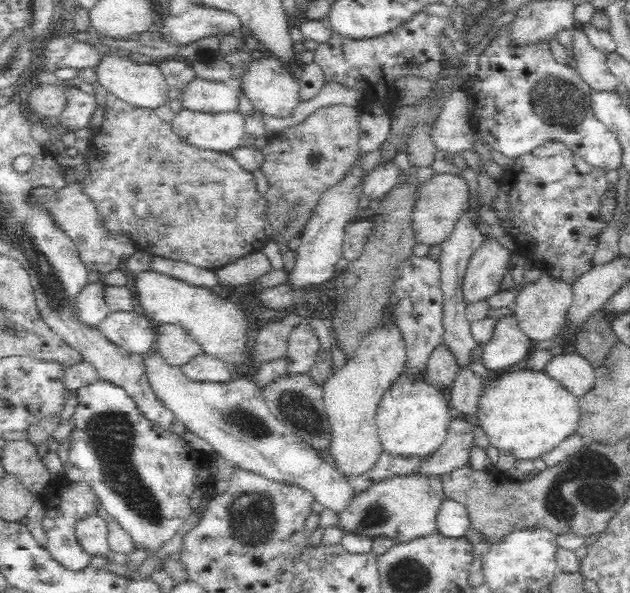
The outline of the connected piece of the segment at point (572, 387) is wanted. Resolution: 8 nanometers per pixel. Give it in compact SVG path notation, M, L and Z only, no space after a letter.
M573 350L554 356L546 364L544 373L575 397L594 386L594 367Z

